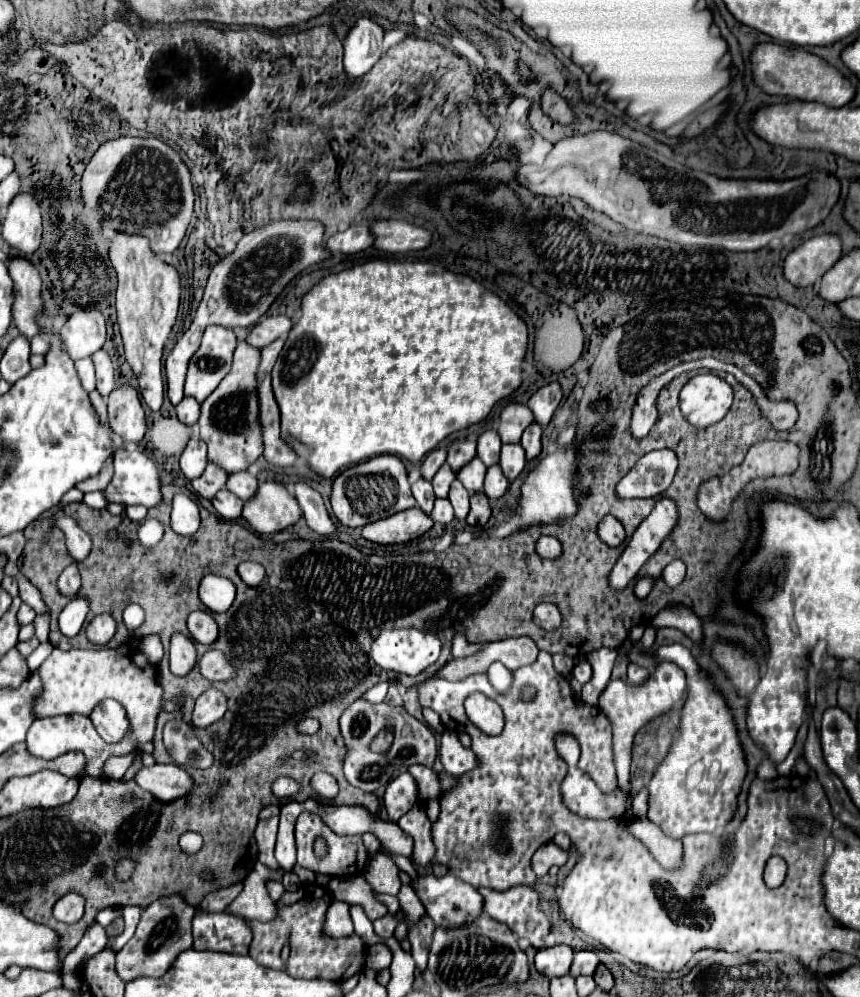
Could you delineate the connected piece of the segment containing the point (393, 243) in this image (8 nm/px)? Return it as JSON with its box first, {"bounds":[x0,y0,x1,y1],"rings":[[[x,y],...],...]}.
{"bounds":[371,221,431,253],"rings":[[[375,221],[371,231],[375,235],[375,247],[391,253],[425,249],[431,245],[431,233],[407,221]]]}

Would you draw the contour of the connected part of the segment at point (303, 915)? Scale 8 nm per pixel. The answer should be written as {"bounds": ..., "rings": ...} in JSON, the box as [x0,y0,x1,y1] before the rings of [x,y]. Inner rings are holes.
{"bounds":[249,885,363,981],"rings":[[[301,885],[295,893],[285,893],[281,897],[281,901],[277,903],[277,919],[269,921],[269,923],[259,923],[259,921],[249,921],[251,929],[253,929],[253,941],[251,941],[251,949],[249,955],[261,963],[263,967],[273,967],[273,969],[281,969],[287,971],[291,977],[299,977],[299,979],[331,979],[331,981],[345,981],[349,977],[353,977],[361,967],[363,967],[363,941],[357,935],[345,937],[345,939],[325,939],[321,935],[321,919],[329,907],[331,895],[327,889],[319,887],[319,885]],[[285,941],[291,941],[291,955],[287,965],[281,963],[281,947]]]}

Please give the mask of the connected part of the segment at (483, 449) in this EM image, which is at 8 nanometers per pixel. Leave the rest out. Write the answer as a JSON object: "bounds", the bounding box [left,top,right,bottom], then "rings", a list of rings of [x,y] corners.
{"bounds":[477,431,501,465],"rings":[[[485,431],[481,437],[479,437],[479,443],[477,443],[477,457],[487,465],[497,465],[499,463],[499,453],[501,453],[501,439],[497,435],[497,431]]]}

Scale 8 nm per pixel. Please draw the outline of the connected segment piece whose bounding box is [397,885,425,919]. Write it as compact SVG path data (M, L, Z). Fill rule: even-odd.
M403 885L397 897L399 897L399 903L401 903L403 911L405 911L407 915L411 915L411 919L419 919L419 917L425 913L423 903L417 899L415 891L413 891L409 885Z

